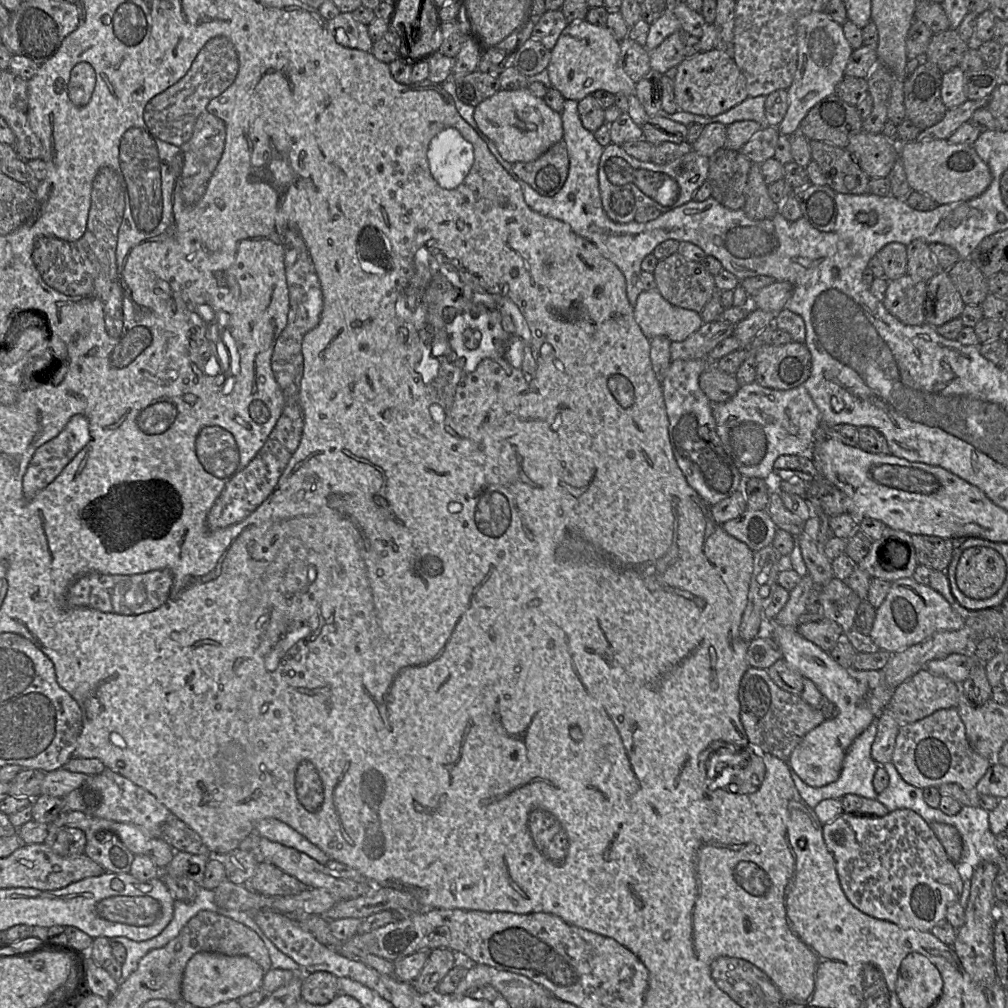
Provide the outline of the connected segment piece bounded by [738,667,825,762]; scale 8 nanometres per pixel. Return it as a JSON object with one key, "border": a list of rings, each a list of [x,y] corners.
{"border":[[[749,667],[741,679],[738,697],[740,718],[750,746],[785,762],[788,762],[791,753],[803,737],[825,720],[819,708],[812,707],[801,696],[778,687],[767,669]]]}

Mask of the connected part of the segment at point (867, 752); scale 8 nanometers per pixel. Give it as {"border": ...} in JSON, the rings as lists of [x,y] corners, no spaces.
{"border":[[[877,719],[872,722],[849,746],[845,753],[842,770],[839,778],[822,787],[807,785],[791,768],[790,774],[803,800],[814,809],[816,805],[825,799],[842,799],[847,794],[856,794],[875,800],[878,793],[873,786],[873,778],[878,768],[878,763],[871,756],[871,748],[877,734]]]}

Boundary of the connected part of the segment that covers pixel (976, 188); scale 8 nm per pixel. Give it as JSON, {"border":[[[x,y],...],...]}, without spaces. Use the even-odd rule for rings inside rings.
{"border":[[[942,139],[914,140],[898,145],[898,158],[911,190],[927,195],[937,205],[970,200],[981,195],[991,184],[991,171],[973,145],[950,144]]]}

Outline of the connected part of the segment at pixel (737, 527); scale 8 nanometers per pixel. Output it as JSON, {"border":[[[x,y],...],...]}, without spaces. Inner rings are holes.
{"border":[[[750,509],[722,526],[730,536],[746,544],[754,553],[772,544],[777,530],[768,511]]]}

